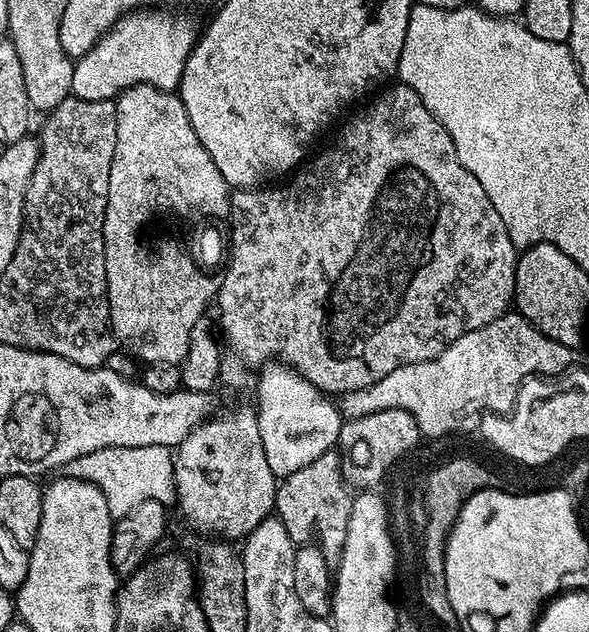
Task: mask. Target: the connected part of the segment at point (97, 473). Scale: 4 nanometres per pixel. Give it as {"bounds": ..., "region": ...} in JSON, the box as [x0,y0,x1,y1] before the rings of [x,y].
{"bounds":[64,446,175,520],"region":[[[169,446],[144,448],[100,448],[72,460],[64,468],[71,478],[82,478],[96,484],[108,500],[110,515],[119,520],[129,515],[138,504],[148,500],[170,504],[175,501],[174,454]]]}

